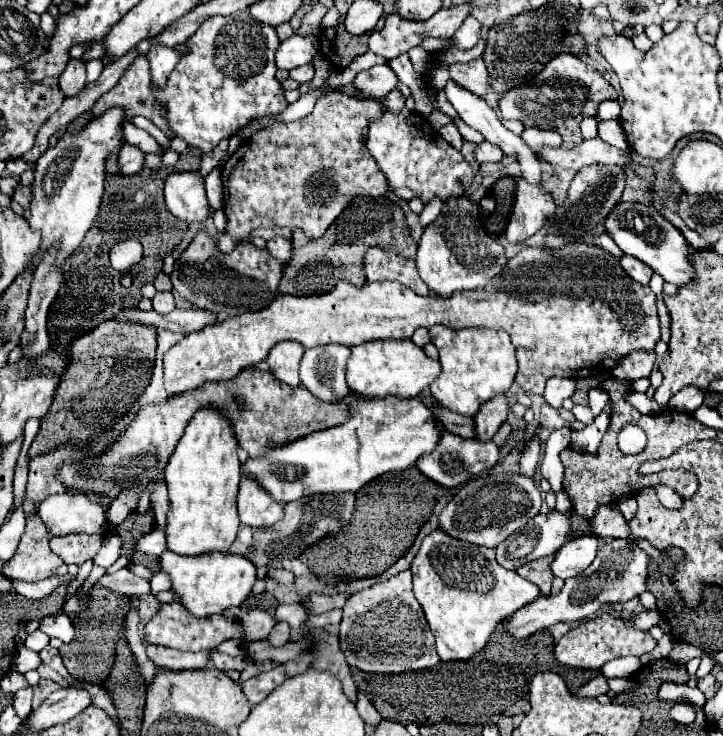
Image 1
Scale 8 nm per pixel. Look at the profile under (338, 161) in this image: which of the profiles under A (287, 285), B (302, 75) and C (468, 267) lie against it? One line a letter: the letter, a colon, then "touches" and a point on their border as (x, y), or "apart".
A: touches (336, 218)
B: apart
C: apart

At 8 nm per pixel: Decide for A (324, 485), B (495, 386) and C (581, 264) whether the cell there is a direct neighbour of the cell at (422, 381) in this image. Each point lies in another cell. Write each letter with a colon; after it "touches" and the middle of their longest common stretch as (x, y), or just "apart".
A: touches (390, 396)
B: touches (436, 376)
C: touches (380, 339)

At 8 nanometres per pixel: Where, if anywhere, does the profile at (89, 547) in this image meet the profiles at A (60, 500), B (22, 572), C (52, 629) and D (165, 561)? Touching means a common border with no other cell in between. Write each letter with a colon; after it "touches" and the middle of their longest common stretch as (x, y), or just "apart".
A: touches (79, 533)
B: touches (55, 553)
C: apart
D: apart

